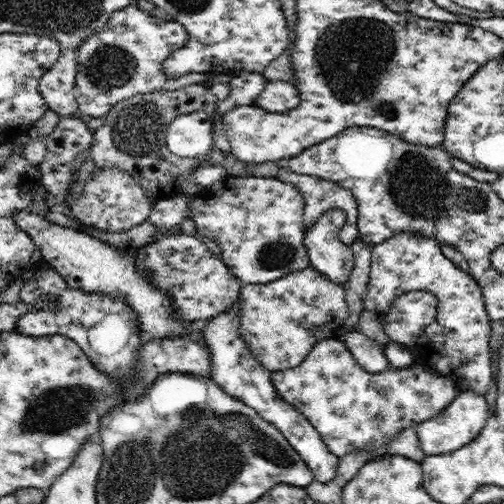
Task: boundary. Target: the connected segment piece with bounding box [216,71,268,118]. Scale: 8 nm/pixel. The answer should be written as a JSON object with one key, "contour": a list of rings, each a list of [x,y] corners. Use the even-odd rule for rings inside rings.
{"contour":[[[248,71],[239,72],[232,76],[229,95],[218,102],[216,114],[223,114],[235,108],[236,105],[256,105],[257,96],[264,91],[268,80],[260,73],[251,73]]]}

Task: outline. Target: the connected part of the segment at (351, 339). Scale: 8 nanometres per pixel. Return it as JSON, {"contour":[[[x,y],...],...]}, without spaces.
{"contour":[[[351,331],[342,340],[358,365],[371,373],[383,372],[388,368],[388,360],[381,346],[359,331]]]}

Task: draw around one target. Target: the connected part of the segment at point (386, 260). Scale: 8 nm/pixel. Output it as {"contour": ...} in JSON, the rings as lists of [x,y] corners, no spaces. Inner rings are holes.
{"contour":[[[402,232],[394,234],[380,244],[372,246],[372,262],[369,272],[368,291],[365,299],[365,309],[384,314],[392,302],[406,292],[424,290],[438,298],[437,316],[432,325],[426,326],[416,347],[420,355],[416,361],[425,369],[434,368],[438,374],[456,379],[466,379],[468,389],[482,395],[486,394],[488,384],[494,378],[491,370],[491,353],[489,340],[491,336],[491,321],[484,305],[484,298],[480,286],[469,272],[461,271],[454,263],[444,256],[443,245],[435,238],[425,234]]]}

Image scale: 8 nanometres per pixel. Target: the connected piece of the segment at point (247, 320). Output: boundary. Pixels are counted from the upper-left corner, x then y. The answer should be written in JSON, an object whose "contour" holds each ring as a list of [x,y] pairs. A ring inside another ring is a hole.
{"contour":[[[312,266],[304,270],[294,270],[293,273],[267,283],[246,283],[241,290],[240,300],[242,304],[240,335],[246,339],[248,347],[258,361],[266,370],[272,372],[300,366],[319,340],[338,338],[342,326],[350,316],[343,285],[332,282]]]}

